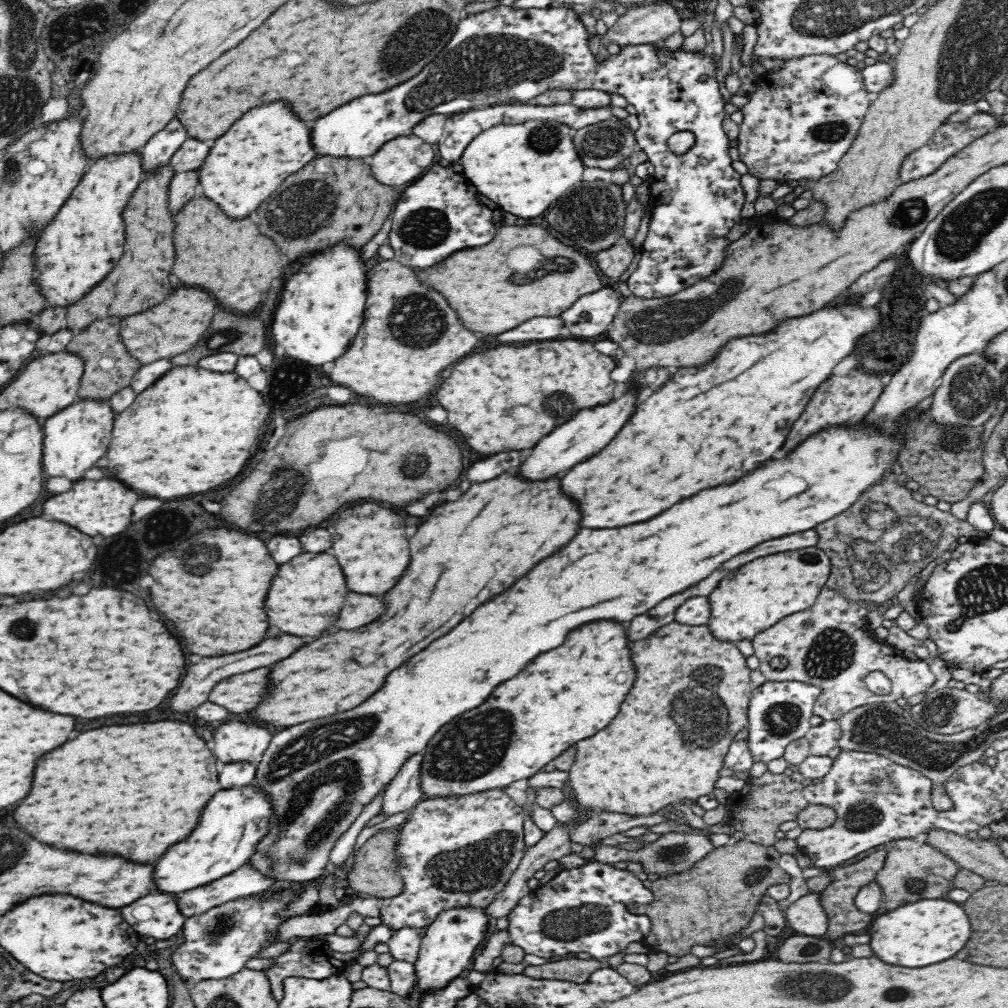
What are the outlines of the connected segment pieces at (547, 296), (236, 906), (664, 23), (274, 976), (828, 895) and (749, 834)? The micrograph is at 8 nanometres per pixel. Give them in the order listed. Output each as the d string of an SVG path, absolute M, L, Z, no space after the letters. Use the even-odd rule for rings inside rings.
M502 226L490 244L472 248L472 250L464 250L464 252L456 252L452 256L447 256L446 260L435 264L436 268L419 269L417 274L420 276L420 280L424 280L424 284L432 284L432 288L436 288L440 294L448 296L446 300L452 304L452 308L456 312L464 312L464 314L460 314L460 318L468 330L496 336L496 334L512 330L518 324L522 324L530 318L536 318L536 316L560 316L580 296L584 296L588 292L596 292L604 287L600 273L596 272L587 252L584 254L558 242L550 232L546 232L540 226ZM520 244L536 246L540 250L540 254L544 254L544 256L564 256L564 258L556 257L554 259L554 262L560 266L560 272L545 276L545 264L543 264L543 267L538 270L538 274L539 278L543 276L544 278L537 280L534 271L525 278L515 278L512 282L514 270L508 268L506 254ZM572 260L574 260L574 270L568 268Z
M302 890L266 891L265 894L252 894L237 900L188 916L184 920L183 944L172 955L173 968L189 984L200 980L223 979L239 973L248 960L258 957L259 953L281 941L275 941L281 925L287 921L280 913L301 898Z
M670 2L626 6L624 14L618 16L612 29L601 37L603 44L652 44L663 42L680 30L682 18Z
M322 938L310 942L292 942L288 952L278 956L274 967L265 970L276 1000L284 994L283 982L288 977L304 977L322 980L344 969L354 962L358 951L342 954L330 949Z
M881 847L855 859L847 864L823 870L826 876L831 877L831 884L825 890L822 890L818 896L820 905L823 907L828 917L828 928L824 935L820 936L823 940L834 941L839 937L845 937L852 933L858 933L859 930L866 930L873 921L874 916L869 916L861 912L855 906L855 899L858 892L875 880L875 877L882 871L886 860L886 850Z
M766 771L760 778L747 781L745 787L729 795L725 804L726 821L734 826L735 830L744 832L748 841L773 846L777 840L774 834L778 826L789 820L796 821L798 814L808 805L808 801L803 797L803 786L800 782L793 783L784 773L776 775Z

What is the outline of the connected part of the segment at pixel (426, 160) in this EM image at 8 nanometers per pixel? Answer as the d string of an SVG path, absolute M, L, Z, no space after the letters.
M410 134L383 144L366 161L378 182L386 186L404 186L420 178L433 164L436 152L432 144Z

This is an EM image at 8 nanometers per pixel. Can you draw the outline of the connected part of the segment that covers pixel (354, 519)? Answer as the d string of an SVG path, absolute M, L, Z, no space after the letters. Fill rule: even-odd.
M368 502L340 512L334 526L330 526L330 534L334 536L334 546L330 550L332 556L338 558L350 590L380 596L392 586L396 586L400 576L406 572L410 564L408 536L404 526L394 524L396 518L400 516L394 514L392 510Z

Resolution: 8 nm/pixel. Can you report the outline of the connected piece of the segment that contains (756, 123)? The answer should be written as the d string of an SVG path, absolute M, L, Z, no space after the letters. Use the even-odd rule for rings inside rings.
M809 55L786 60L777 71L756 76L752 92L746 94L748 102L739 109L743 114L743 120L738 124L739 160L746 164L747 173L759 181L768 179L792 184L801 178L817 181L835 171L839 160L850 150L876 96L877 93L866 90L860 71L835 56Z

